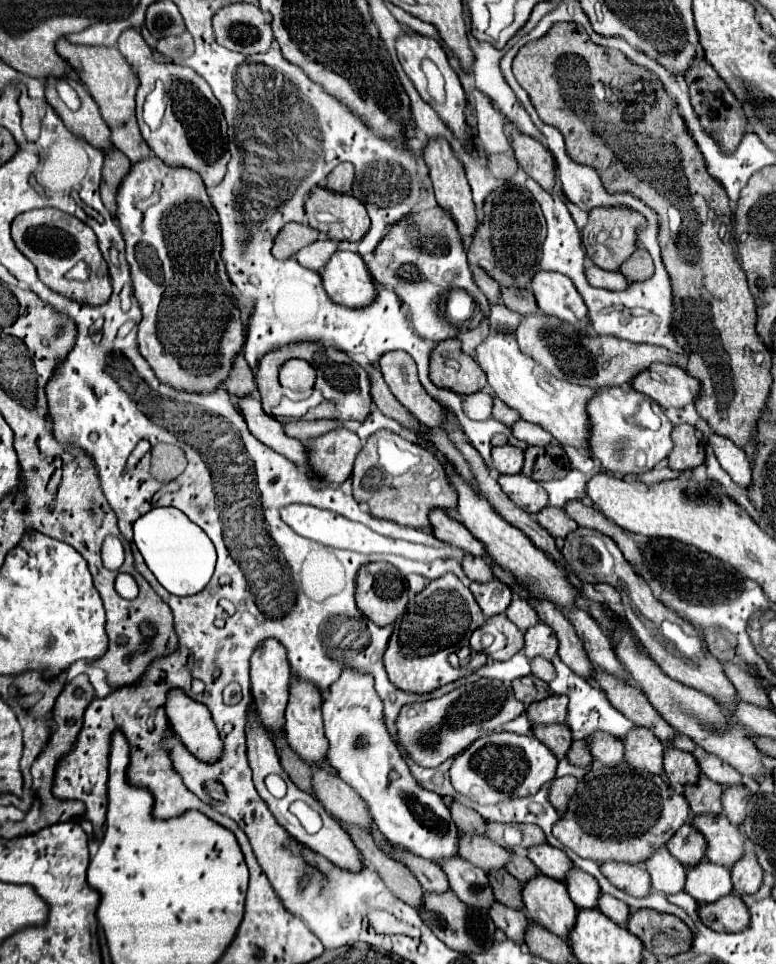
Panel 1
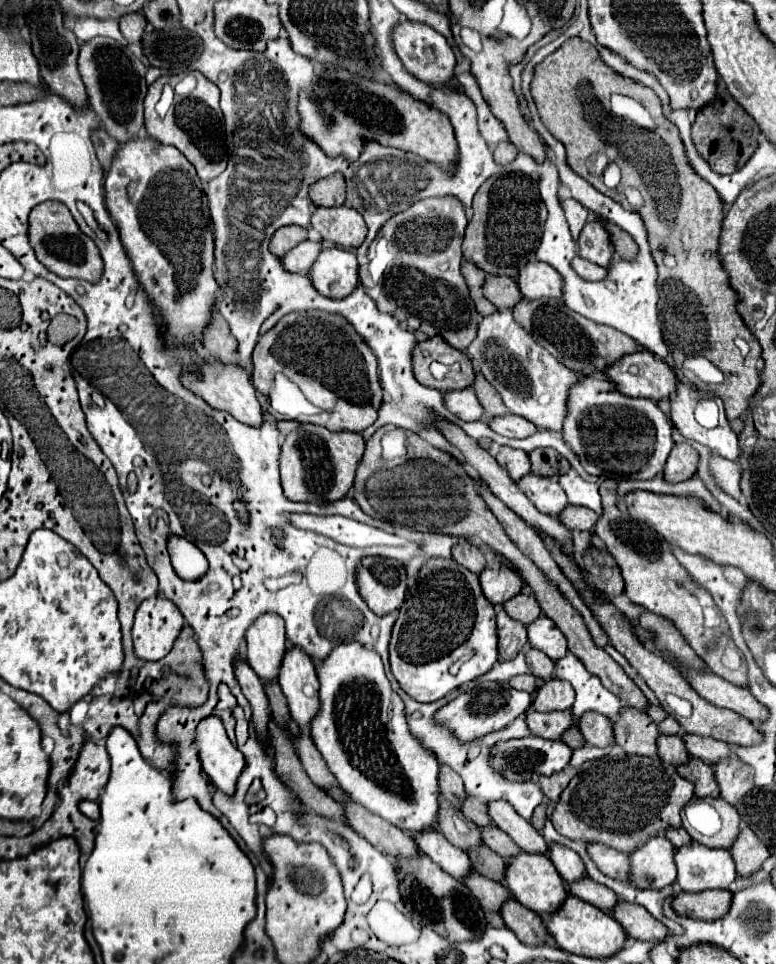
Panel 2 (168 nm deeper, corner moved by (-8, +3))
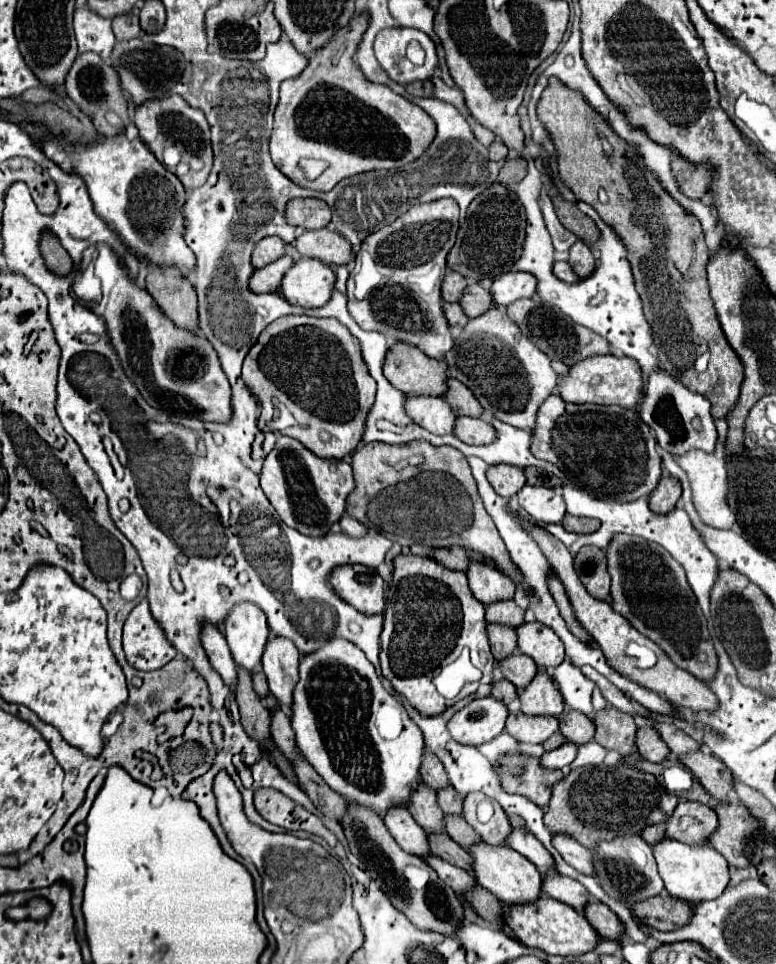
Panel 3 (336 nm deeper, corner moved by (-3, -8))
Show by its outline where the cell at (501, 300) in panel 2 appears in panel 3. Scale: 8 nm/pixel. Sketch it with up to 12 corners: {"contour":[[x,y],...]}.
{"contour":[[469,285],[461,297],[463,311],[473,319],[495,307],[489,289]]}

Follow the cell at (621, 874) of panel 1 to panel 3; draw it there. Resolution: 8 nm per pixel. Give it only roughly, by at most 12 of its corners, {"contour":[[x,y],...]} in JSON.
{"contour":[[569,835],[553,843],[571,867],[595,875],[593,855]]}

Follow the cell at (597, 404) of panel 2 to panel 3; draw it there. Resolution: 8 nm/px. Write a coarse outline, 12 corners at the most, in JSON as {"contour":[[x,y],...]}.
{"contour":[[539,407],[531,451],[599,499],[661,479],[639,411]]}

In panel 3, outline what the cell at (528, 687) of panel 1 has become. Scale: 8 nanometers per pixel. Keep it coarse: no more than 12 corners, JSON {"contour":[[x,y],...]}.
{"contour":[[509,681],[493,683],[491,695],[503,703],[517,697],[517,689]]}

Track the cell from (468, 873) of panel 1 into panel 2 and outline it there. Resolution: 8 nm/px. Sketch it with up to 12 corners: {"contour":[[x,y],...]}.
{"contour":[[440,830],[414,836],[420,852],[458,880],[472,870],[466,852]]}

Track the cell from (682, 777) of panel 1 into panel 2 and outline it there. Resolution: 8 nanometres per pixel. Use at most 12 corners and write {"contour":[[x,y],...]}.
{"contour":[[658,736],[658,756],[672,766],[690,758],[680,736]]}

